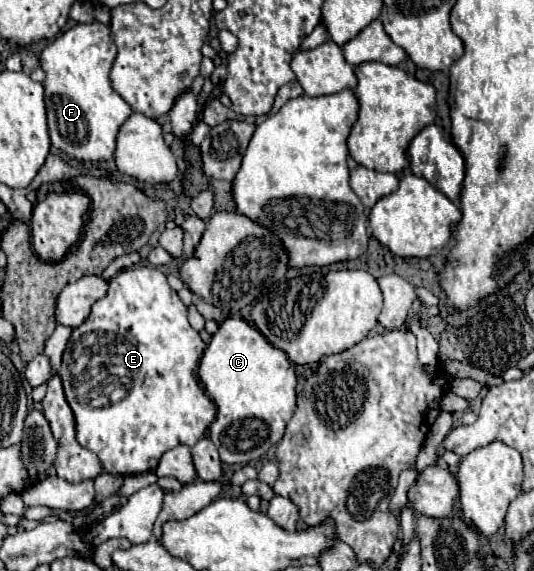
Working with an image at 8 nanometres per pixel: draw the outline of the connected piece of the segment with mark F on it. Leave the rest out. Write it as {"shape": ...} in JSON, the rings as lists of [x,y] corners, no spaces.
{"shape":[[[100,21],[76,23],[40,53],[40,67],[46,73],[44,101],[52,145],[80,163],[108,161],[114,155],[120,125],[132,115],[130,105],[110,83],[114,59],[116,45],[110,27]]]}

